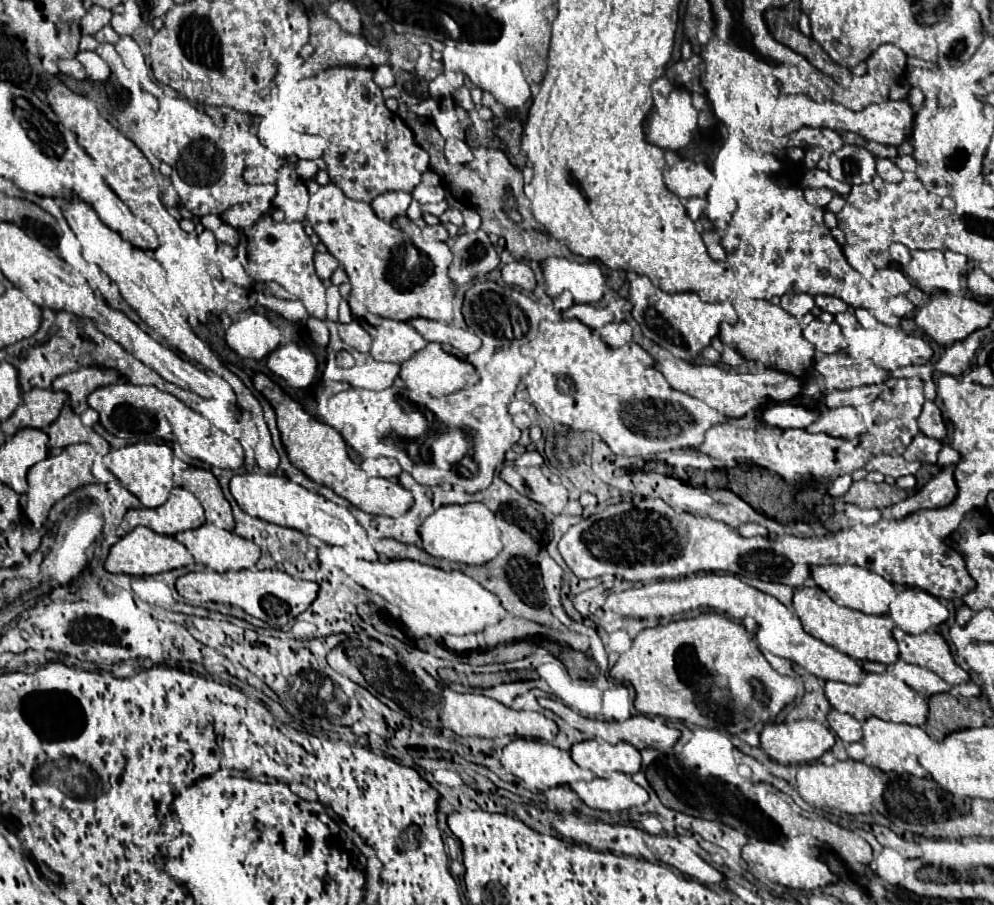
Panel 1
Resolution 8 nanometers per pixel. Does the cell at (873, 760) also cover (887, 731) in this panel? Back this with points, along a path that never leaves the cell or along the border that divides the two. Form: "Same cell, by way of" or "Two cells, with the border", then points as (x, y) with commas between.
Same cell, by way of (874, 756)

